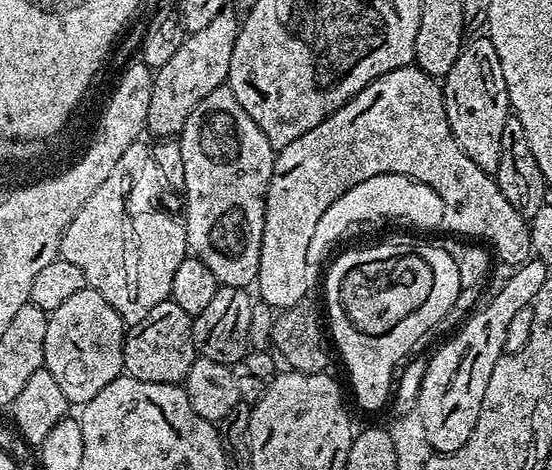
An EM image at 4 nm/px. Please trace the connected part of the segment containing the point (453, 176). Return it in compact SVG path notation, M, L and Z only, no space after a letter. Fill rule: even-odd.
M413 64L378 76L366 88L362 88L358 96L322 120L318 128L310 128L310 132L298 136L298 140L290 140L286 148L278 151L266 196L262 256L254 283L255 289L260 289L259 301L281 311L299 306L307 299L304 297L308 294L310 269L306 264L306 252L318 220L330 204L334 204L355 185L383 174L401 174L429 185L442 198L445 209L443 225L456 233L453 235L483 240L494 254L496 249L495 257L500 257L508 268L519 268L533 257L529 223L521 214L514 212L510 200L502 196L495 177L482 172L482 168L478 168L478 164L474 164L474 160L470 160L470 156L458 148L458 140L454 140L454 132L450 132L450 124L446 120L441 83Z

